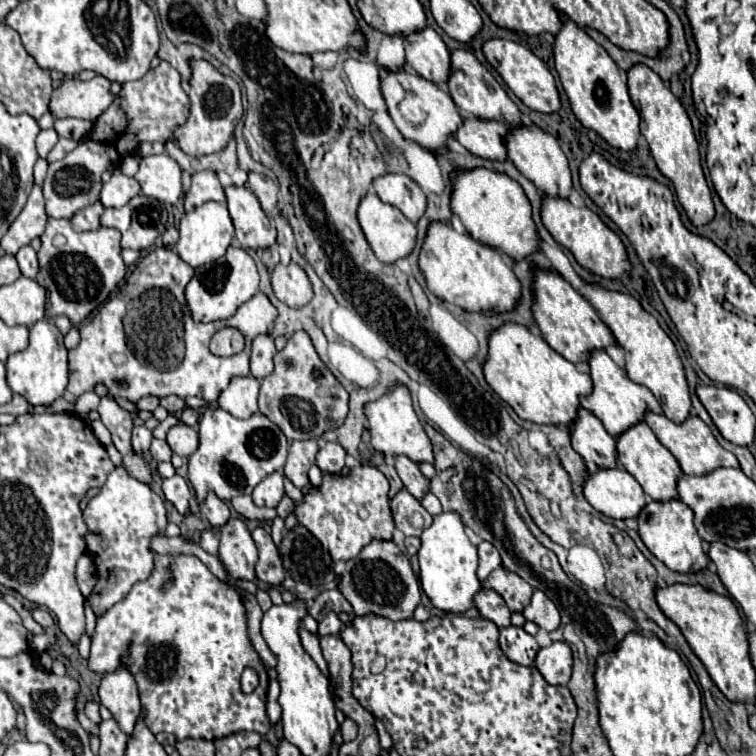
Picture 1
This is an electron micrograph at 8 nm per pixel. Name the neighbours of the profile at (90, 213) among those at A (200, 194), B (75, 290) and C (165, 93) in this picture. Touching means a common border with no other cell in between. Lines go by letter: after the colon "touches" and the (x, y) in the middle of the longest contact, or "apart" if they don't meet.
A: apart
B: touches (82, 230)
C: touches (83, 208)

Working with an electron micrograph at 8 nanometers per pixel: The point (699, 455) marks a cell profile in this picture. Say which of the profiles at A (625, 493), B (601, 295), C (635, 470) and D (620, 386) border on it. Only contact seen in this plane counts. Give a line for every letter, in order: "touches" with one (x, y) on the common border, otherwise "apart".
A: apart
B: touches (676, 422)
C: touches (664, 446)
D: touches (651, 412)

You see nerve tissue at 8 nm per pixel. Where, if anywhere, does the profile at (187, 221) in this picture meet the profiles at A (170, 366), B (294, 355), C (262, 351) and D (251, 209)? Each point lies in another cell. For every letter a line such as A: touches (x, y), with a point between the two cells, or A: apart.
A: touches (183, 259)
B: apart
C: apart
D: touches (231, 221)

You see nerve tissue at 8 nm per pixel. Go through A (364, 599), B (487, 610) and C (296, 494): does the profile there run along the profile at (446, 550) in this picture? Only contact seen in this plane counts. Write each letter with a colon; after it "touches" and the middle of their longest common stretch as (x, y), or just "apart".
A: touches (418, 582)
B: touches (476, 594)
C: apart

